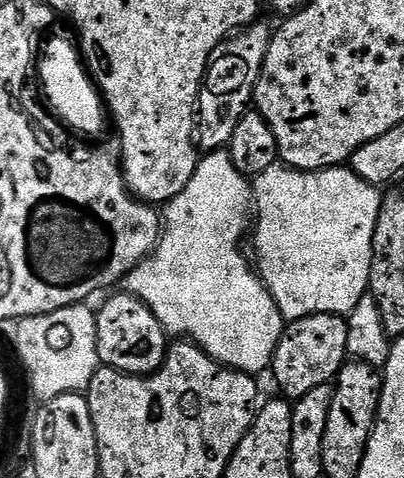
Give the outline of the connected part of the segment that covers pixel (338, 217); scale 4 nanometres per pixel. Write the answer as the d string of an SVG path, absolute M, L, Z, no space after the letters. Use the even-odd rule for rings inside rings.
M275 164L253 179L252 198L256 203L256 225L252 230L256 270L270 289L283 319L291 323L317 314L350 315L370 289L374 233L383 200L379 187L360 180L353 170L342 166L296 170Z

